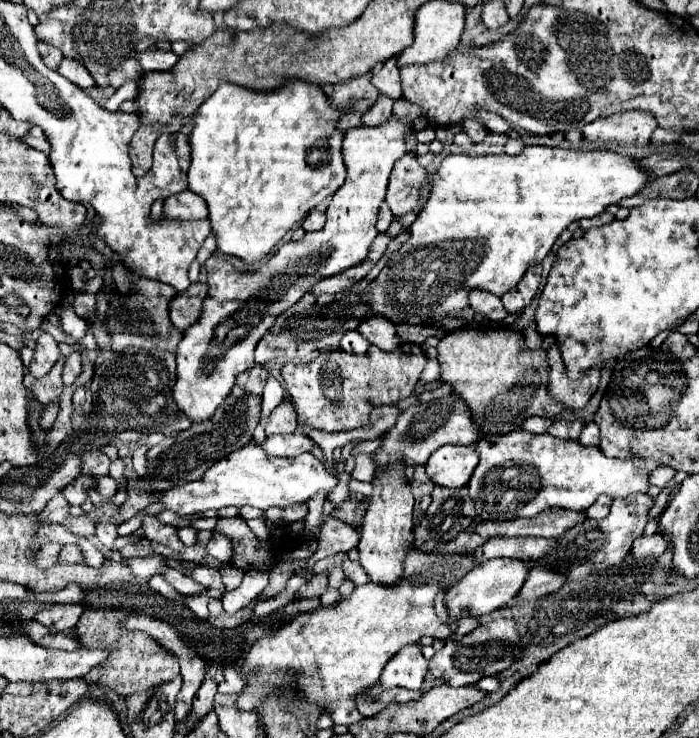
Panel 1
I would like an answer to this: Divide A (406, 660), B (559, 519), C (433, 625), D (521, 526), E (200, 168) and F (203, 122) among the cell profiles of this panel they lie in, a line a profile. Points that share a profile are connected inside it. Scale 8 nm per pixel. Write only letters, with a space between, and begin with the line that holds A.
A
B D
C
E F

